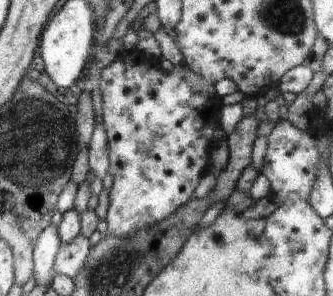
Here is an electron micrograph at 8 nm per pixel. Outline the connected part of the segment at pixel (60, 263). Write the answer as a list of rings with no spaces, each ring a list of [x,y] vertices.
[[[81,233],[70,243],[60,243],[53,265],[54,274],[65,275],[74,280],[83,268],[91,247],[88,238]]]

